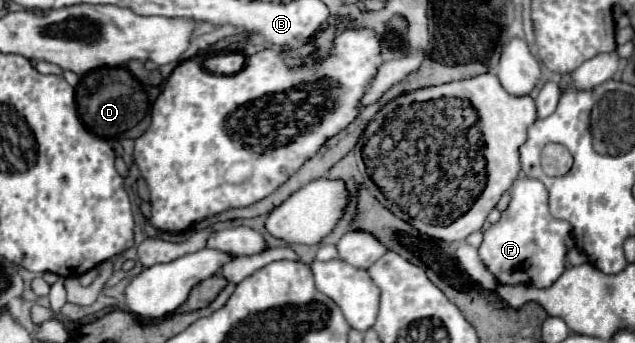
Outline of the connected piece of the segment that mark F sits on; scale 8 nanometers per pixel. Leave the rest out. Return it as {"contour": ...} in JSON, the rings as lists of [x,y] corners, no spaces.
{"contour":[[[519,177],[511,187],[511,203],[503,211],[501,221],[483,233],[479,257],[501,285],[529,283],[535,287],[549,287],[565,269],[567,247],[573,245],[571,225],[559,221],[549,213],[547,189],[541,181]]]}

